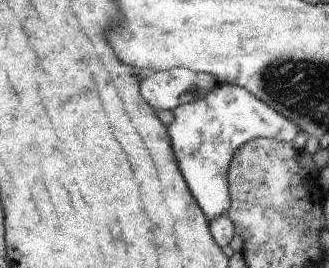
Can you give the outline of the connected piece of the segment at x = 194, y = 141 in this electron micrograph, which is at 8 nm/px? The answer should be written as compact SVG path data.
M218 83L203 99L179 105L171 113L173 123L166 127L177 165L189 185L191 195L209 221L225 214L230 207L228 167L239 146L257 136L273 138L283 143L293 142L299 131L293 121L271 109L267 103L245 91L245 88L233 87L231 84Z

